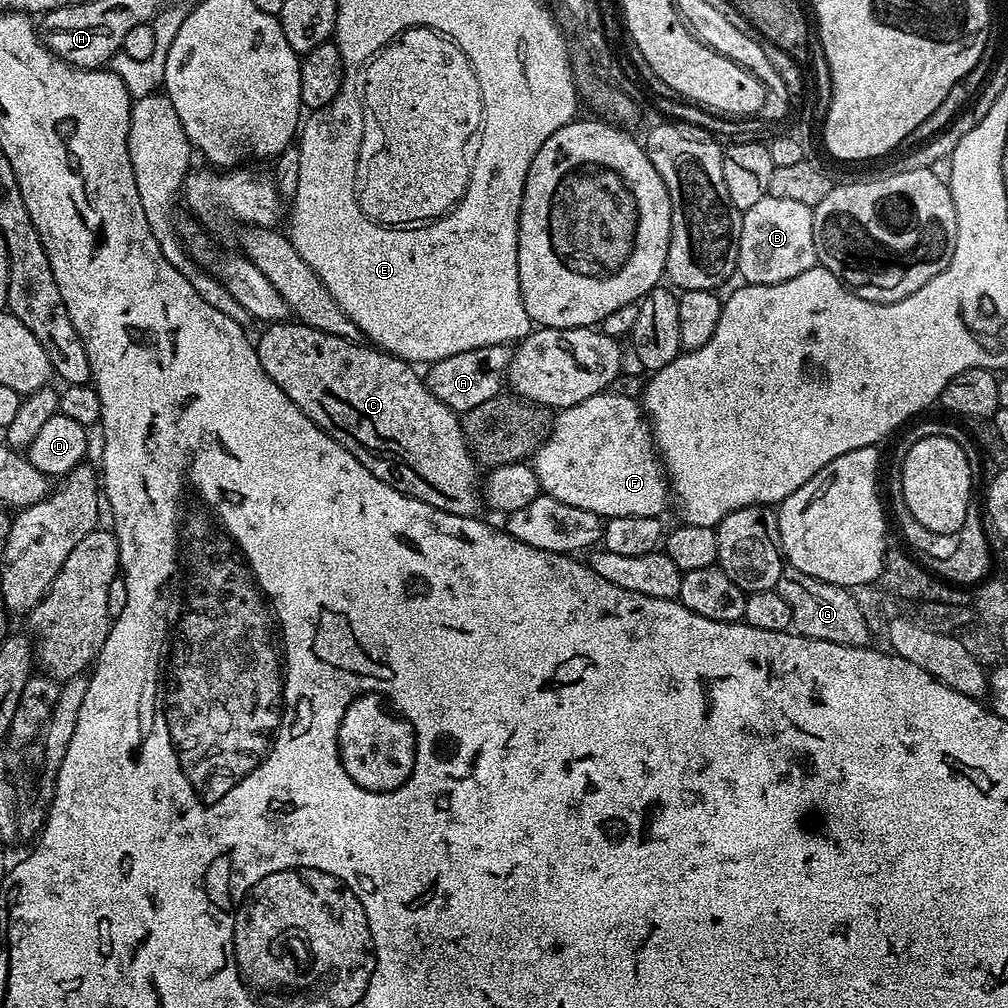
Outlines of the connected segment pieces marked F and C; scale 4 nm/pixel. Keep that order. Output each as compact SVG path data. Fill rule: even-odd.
M616 391L600 392L586 398L586 402L578 406L559 409L552 421L550 434L536 455L531 457L532 469L536 472L541 493L558 498L558 502L566 502L566 506L578 506L578 510L590 510L602 518L663 517L664 507L670 504L670 480L656 446L652 443L652 429L643 407Z
M277 322L267 325L263 330L265 332L261 334L260 340L257 339L255 341L258 362L262 362L262 370L266 370L266 374L270 374L270 378L274 378L274 382L278 382L278 386L281 390L283 390L284 393L323 430L323 432L330 434L330 438L334 438L343 448L350 450L350 454L354 454L354 458L358 458L358 462L362 462L362 466L366 466L366 470L370 470L370 474L374 474L374 478L386 482L390 486L394 486L394 490L398 490L403 496L418 498L438 510L446 510L450 514L458 514L459 516L479 517L481 515L482 484L478 476L476 480L478 461L468 449L461 417L454 410L450 410L450 406L446 406L446 402L440 402L438 398L434 398L434 394L428 389L425 377L421 375L421 373L419 376L419 374L416 373L419 371L417 371L413 365L409 364L406 360L400 360L397 356L392 356L388 352L382 352L375 346L369 346L364 342L357 343L357 341L347 340L346 338L338 338L334 334L326 334L322 330L314 330L310 326L299 322Z

